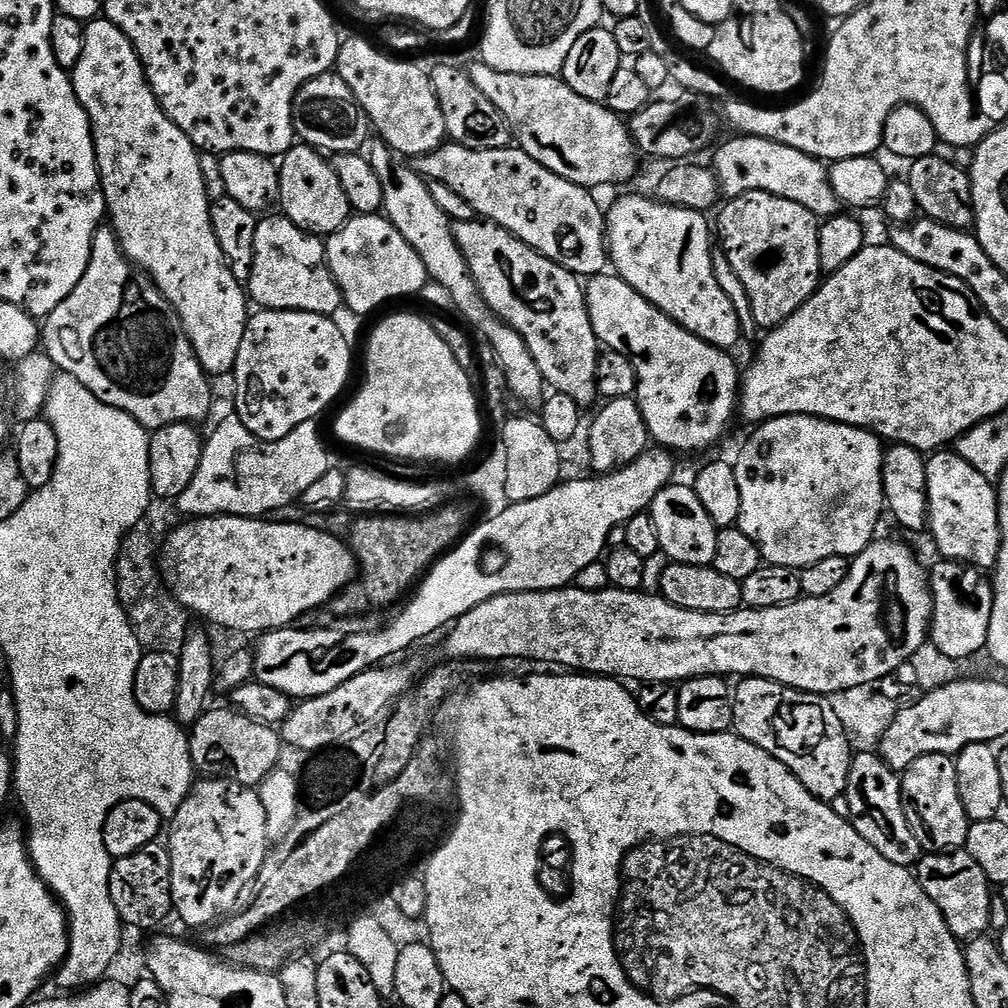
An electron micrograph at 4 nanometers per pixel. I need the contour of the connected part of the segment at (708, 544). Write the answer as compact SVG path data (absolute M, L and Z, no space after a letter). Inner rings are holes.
M673 482L663 488L652 500L650 515L658 530L660 551L669 561L690 566L711 566L714 562L716 545L716 524L706 514L702 502L698 502L695 487Z

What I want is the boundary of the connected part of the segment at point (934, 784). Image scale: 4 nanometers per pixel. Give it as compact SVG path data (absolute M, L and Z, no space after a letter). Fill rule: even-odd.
M926 754L918 758L900 776L900 793L906 822L925 853L954 852L967 845L970 821L958 794L958 774L953 757Z

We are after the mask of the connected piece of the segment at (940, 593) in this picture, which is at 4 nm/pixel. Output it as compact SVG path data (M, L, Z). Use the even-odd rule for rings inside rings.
M941 559L930 568L932 590L932 622L930 642L952 659L962 659L978 654L987 646L987 630L990 628L993 585L983 571L971 564Z

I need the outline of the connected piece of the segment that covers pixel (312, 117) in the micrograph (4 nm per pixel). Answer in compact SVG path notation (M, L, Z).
M335 71L306 82L306 86L298 90L292 103L292 125L303 143L324 154L360 152L363 144L369 143L368 115L362 110L358 98L354 98L354 90L350 90Z

